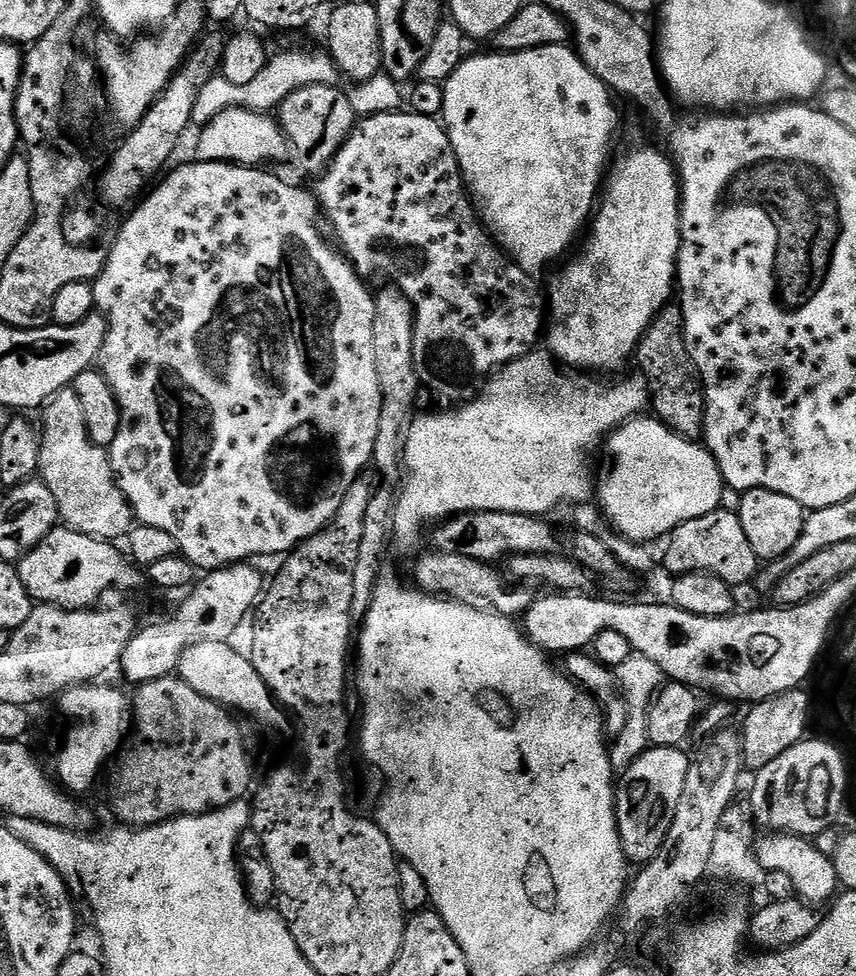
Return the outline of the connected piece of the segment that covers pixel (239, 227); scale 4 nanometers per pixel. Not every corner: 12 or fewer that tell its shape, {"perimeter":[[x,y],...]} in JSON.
{"perimeter":[[173,167],[92,284],[110,455],[210,573],[372,464],[309,189]]}

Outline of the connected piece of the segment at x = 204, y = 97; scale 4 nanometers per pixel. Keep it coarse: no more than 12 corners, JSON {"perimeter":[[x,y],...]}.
{"perimeter":[[327,51],[275,53],[251,82],[211,76],[192,124],[231,108],[268,114],[296,90],[336,86]]}

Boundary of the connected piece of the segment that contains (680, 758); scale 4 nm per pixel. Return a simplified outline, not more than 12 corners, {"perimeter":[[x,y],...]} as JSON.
{"perimeter":[[649,747],[616,802],[629,861],[664,848],[690,767],[683,747]]}

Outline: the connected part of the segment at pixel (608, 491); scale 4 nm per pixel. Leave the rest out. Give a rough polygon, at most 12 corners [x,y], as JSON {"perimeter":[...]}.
{"perimeter":[[659,418],[606,442],[598,504],[621,536],[667,537],[721,507],[703,443]]}

